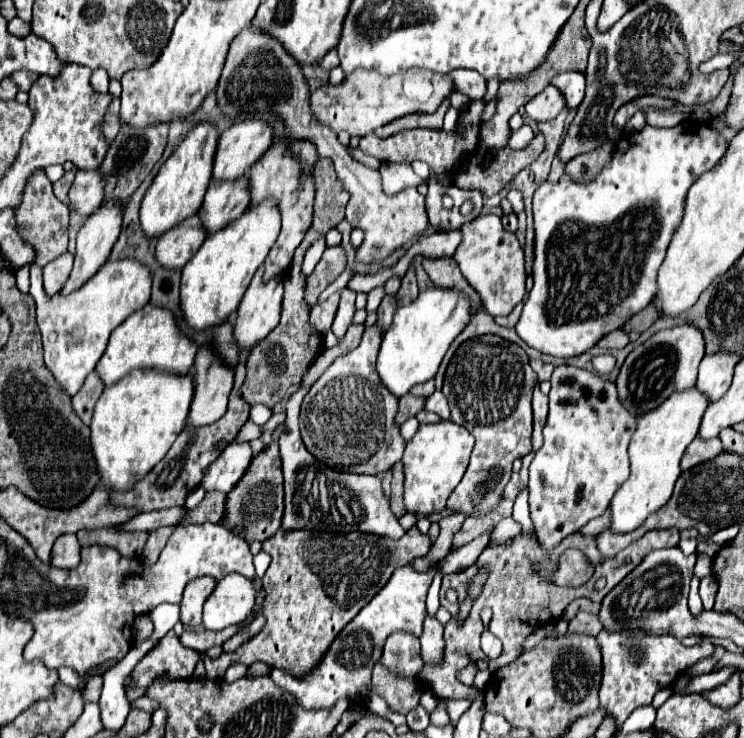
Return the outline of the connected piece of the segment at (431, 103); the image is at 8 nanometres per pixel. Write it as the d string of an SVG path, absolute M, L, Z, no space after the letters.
M411 68L403 74L381 76L375 70L355 70L337 86L325 84L311 94L311 110L335 132L347 130L351 136L363 138L375 128L381 128L407 114L435 114L445 98L455 92L455 84L447 74Z

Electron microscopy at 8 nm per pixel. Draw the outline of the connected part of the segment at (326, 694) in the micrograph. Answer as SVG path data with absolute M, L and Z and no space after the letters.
M489 528L485 534L477 536L473 542L457 548L455 552L449 552L447 558L443 562L439 562L433 570L415 572L411 566L403 566L403 568L395 570L395 574L391 576L387 586L343 628L343 632L327 648L321 662L309 674L295 678L281 668L273 668L269 674L273 678L273 682L277 686L289 690L291 694L295 694L295 698L299 698L299 704L303 704L303 708L307 708L307 710L319 710L319 708L333 706L339 698L347 698L347 696L365 698L371 690L371 670L383 654L383 644L385 644L387 636L397 630L413 632L417 636L421 634L423 620L427 614L425 598L427 598L427 590L431 586L435 572L441 568L443 574L447 574L453 570L465 570L465 568L473 566L481 554L481 550L489 544L491 532L493 532L493 528Z

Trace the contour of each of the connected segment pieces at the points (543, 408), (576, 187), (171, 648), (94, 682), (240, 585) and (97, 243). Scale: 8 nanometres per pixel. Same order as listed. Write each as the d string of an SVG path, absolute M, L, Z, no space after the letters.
M535 386L535 390L533 390L533 452L537 452L543 442L541 430L547 420L548 402L548 396L539 390L539 386Z
M687 120L673 128L645 126L639 132L621 134L611 162L591 182L575 182L569 174L563 174L557 184L543 182L533 194L533 288L515 326L519 338L543 354L573 358L591 350L603 336L623 328L631 316L641 312L655 298L657 270L681 224L687 190L723 158L727 146L725 136L707 122Z
M169 632L163 642L151 654L147 654L133 670L129 678L133 678L133 686L129 686L129 680L125 680L125 692L129 702L141 698L147 694L147 688L153 684L153 680L163 678L179 678L189 680L193 676L195 664L201 660L201 654L195 650L187 650L179 638Z
M95 676L87 682L85 690L83 690L83 698L85 702L97 702L99 700L99 694L101 694L101 684L103 684L103 678L101 676Z
M241 574L223 578L203 606L203 626L207 630L223 630L243 622L255 604L257 582L247 582Z
M105 202L101 204L101 208L95 214L89 214L77 234L77 254L75 254L75 266L73 272L67 280L67 286L63 288L61 294L71 294L73 290L81 288L109 258L111 248L115 246L119 234L121 234L121 226L123 226L123 204L121 202Z

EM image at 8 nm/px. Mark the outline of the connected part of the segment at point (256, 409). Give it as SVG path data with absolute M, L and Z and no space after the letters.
M262 404L253 405L250 408L249 419L252 420L259 427L262 427L271 416L272 409Z

